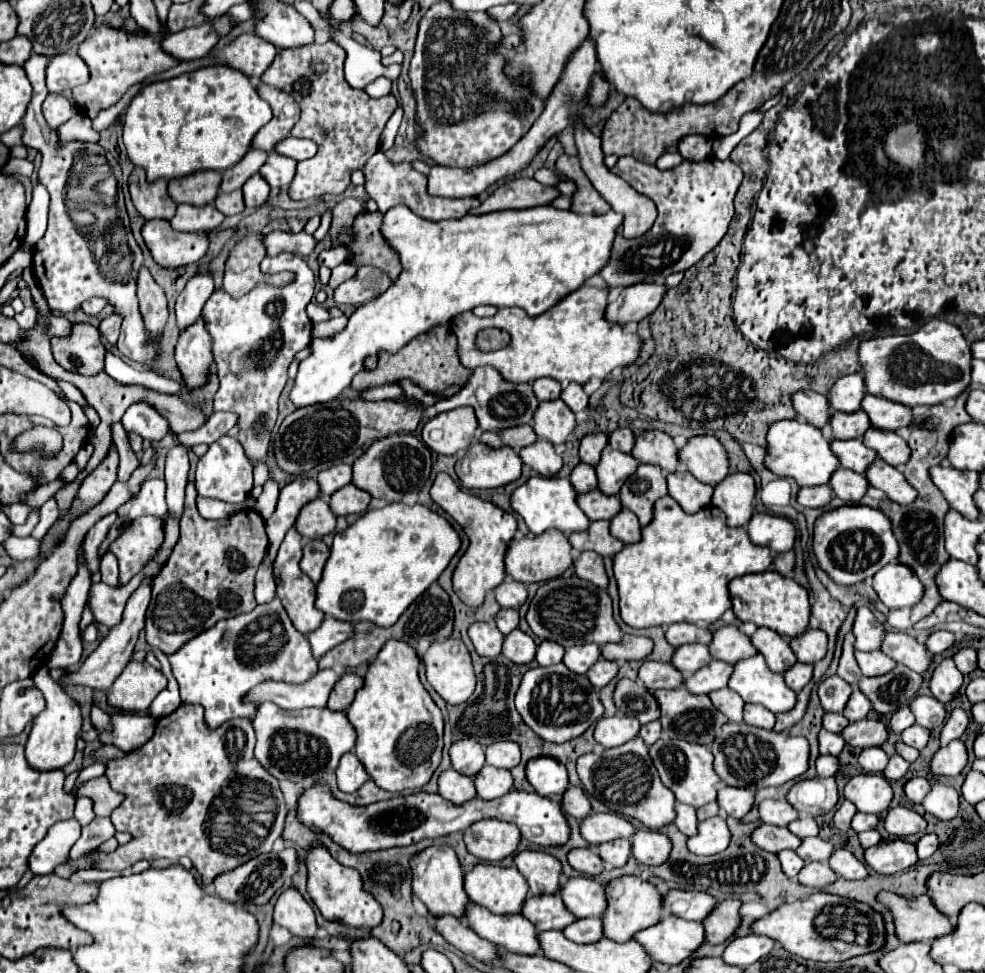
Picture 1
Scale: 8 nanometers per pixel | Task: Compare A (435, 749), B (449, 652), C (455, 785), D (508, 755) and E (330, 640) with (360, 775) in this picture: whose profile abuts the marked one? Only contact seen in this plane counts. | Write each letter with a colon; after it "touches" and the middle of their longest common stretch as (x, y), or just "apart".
A: touches (361, 763)
B: apart
C: apart
D: apart
E: apart

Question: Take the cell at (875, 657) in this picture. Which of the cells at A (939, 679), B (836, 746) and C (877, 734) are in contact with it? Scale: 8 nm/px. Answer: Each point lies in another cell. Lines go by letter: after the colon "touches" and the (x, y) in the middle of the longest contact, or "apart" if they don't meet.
A: apart
B: apart
C: apart

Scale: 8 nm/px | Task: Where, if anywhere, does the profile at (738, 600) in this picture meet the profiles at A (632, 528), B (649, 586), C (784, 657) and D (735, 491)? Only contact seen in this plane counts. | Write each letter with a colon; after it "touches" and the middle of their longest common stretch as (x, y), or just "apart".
A: apart
B: touches (739, 576)
C: touches (774, 631)
D: apart

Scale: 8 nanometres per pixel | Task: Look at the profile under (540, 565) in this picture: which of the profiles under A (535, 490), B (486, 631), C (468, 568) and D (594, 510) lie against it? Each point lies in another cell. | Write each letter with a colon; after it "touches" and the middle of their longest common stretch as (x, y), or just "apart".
A: touches (548, 529)
B: apart
C: touches (503, 557)
D: apart

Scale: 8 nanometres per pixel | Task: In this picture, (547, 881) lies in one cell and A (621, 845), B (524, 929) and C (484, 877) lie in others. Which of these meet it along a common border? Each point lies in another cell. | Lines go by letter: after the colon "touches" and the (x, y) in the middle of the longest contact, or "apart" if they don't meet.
A: apart
B: apart
C: touches (523, 877)

